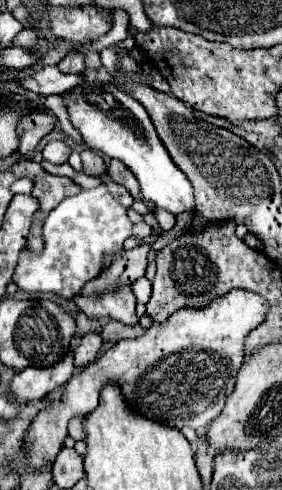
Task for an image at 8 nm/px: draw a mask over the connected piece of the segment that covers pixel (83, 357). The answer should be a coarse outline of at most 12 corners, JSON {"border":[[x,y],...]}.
{"border":[[86,334],[74,350],[75,367],[91,363],[102,346],[100,334]]}

